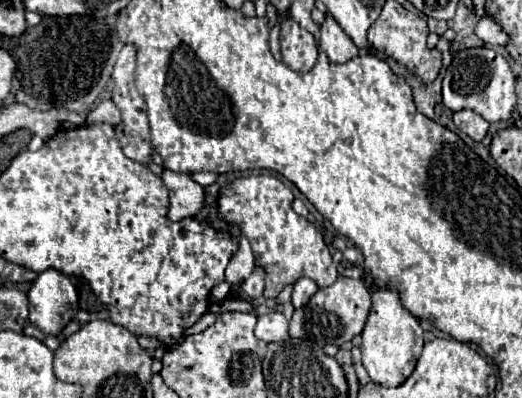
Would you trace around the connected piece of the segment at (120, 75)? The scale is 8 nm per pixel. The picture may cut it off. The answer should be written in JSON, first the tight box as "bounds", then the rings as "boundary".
{"bounds":[111,44,151,164],"boundary":[[[125,44],[119,54],[119,60],[115,64],[113,76],[111,76],[113,78],[113,102],[121,112],[121,124],[115,126],[115,136],[127,158],[141,162],[141,164],[149,164],[151,162],[151,136],[149,136],[147,106],[145,106],[145,100],[141,98],[141,94],[137,94],[133,74],[135,74],[135,46]]]}

